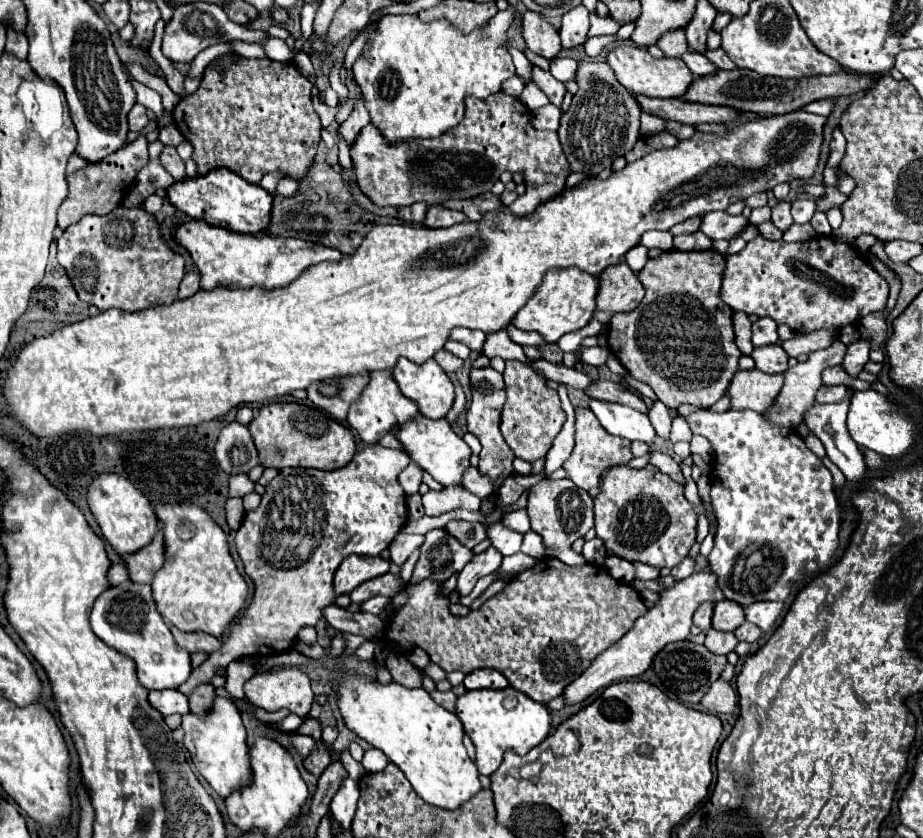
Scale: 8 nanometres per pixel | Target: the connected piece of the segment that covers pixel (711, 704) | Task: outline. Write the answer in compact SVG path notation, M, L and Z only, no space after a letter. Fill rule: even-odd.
M717 680L717 682L711 684L709 692L701 698L701 706L707 708L707 712L715 712L715 714L725 712L725 714L729 714L737 706L737 694L727 682Z

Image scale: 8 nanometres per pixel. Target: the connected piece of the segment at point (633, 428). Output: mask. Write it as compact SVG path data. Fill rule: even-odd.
M591 400L589 410L597 416L599 424L613 436L619 436L619 438L625 438L631 442L641 440L647 444L653 444L653 440L657 436L647 414L633 410L631 406Z

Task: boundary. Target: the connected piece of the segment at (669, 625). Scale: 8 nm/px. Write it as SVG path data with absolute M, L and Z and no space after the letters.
M709 570L691 574L689 578L675 582L675 586L667 588L661 592L661 600L657 606L649 608L647 614L643 614L641 618L637 618L635 626L611 648L607 648L601 656L597 656L597 660L591 662L591 666L573 680L573 684L565 686L563 690L563 702L565 706L583 702L585 698L589 698L591 694L595 694L601 688L611 686L613 682L621 682L621 680L631 680L641 676L653 662L655 654L659 650L663 650L669 642L679 642L679 640L687 640L689 638L689 624L693 618L693 612L697 610L697 606L701 602L719 602L723 600L723 594L717 586L717 576L713 576Z

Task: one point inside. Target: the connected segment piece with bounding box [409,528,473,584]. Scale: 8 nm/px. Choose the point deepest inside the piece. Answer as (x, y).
(442, 556)

